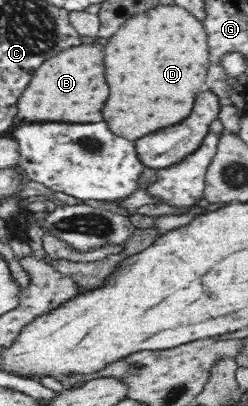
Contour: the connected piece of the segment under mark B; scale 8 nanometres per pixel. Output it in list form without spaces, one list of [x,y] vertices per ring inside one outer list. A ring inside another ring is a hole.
[[[98,43],[69,47],[56,56],[47,59],[32,75],[28,87],[22,92],[16,103],[16,118],[20,124],[46,123],[98,123],[102,121],[102,107],[108,99],[108,85],[104,81],[103,45]]]

